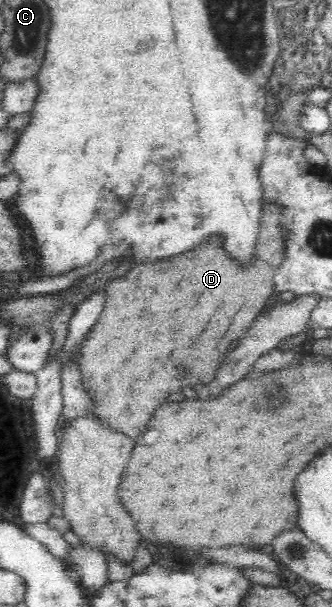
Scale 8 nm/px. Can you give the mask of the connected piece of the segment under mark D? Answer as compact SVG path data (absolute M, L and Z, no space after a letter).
M268 196L262 197L262 213L260 213L258 239L256 239L256 249L251 252L251 259L242 261L232 259L224 249L224 239L220 235L210 235L210 239L204 239L198 247L194 247L192 251L188 253L180 253L180 255L174 255L174 257L168 257L164 261L158 261L158 263L143 263L134 265L125 275L114 279L111 283L108 283L106 287L106 301L104 302L104 311L102 311L101 317L98 317L98 321L92 329L86 339L79 347L79 353L76 357L76 364L81 369L82 379L84 379L84 385L92 389L94 393L94 401L96 401L96 409L94 413L100 417L100 419L106 419L106 423L110 423L110 427L114 427L116 431L124 431L126 435L130 437L136 437L140 431L142 431L142 425L148 423L150 415L154 413L154 409L158 405L162 405L166 401L166 397L170 393L180 392L187 386L194 387L194 384L210 383L214 379L214 375L218 371L219 365L224 361L224 358L229 352L229 345L232 341L236 341L238 337L242 337L248 328L252 326L255 318L264 311L267 299L273 292L274 277L280 265L286 259L286 244L288 243L289 231L285 231L284 224L284 209L280 203L274 203Z

